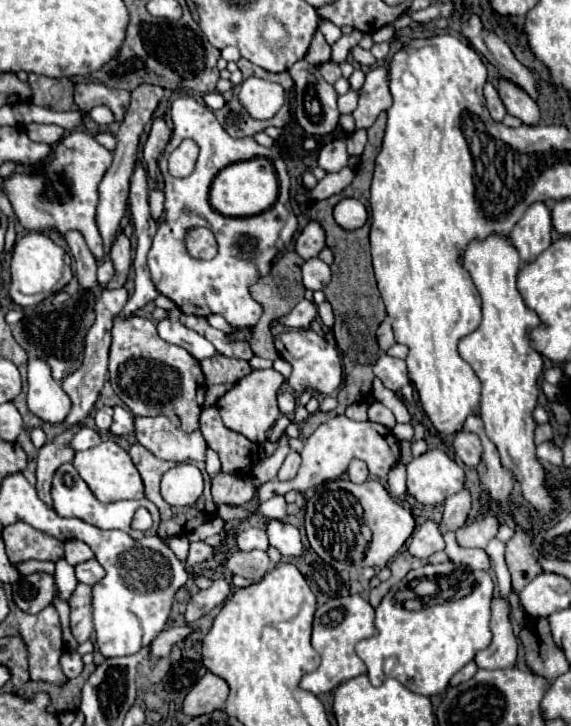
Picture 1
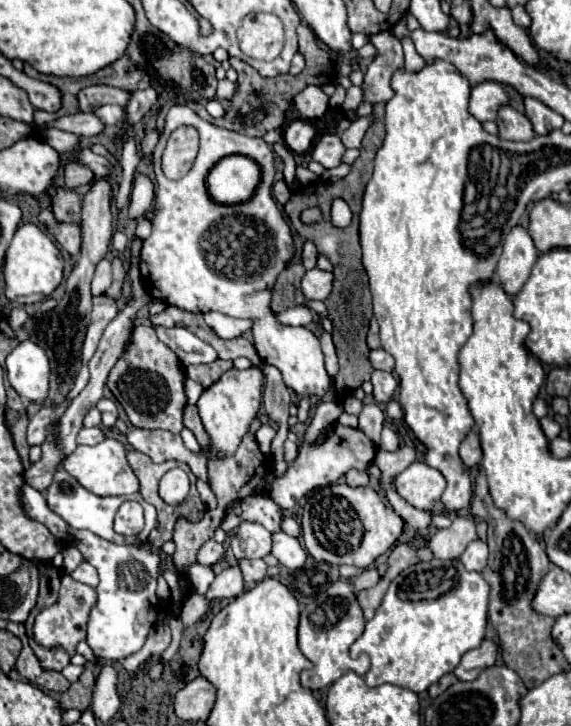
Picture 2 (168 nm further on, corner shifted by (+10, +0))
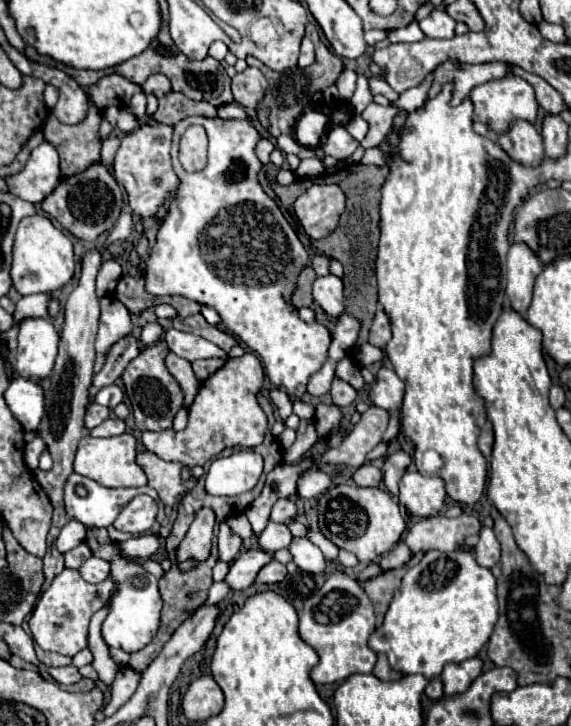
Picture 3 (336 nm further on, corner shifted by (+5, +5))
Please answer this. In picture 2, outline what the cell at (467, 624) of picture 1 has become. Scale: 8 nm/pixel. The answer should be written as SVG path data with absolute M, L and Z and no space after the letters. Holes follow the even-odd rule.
M434 558L400 572L392 580L374 618L366 622L362 636L350 646L352 658L358 658L362 652L370 656L372 666L364 682L368 686L392 682L412 692L428 690L430 684L458 666L464 652L480 646L488 622L488 592L490 588L482 574L464 570L460 560L440 562ZM402 576L426 578L404 582Z

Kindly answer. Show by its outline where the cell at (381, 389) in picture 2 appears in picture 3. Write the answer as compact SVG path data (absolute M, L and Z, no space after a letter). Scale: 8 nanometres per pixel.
M381 367L375 383L369 389L369 401L371 405L395 413L403 403L403 393L405 393L405 383L397 377L397 373L391 367Z

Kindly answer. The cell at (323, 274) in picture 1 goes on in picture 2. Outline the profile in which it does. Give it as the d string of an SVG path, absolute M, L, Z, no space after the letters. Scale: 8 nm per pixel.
M320 268L306 270L302 276L302 292L308 300L326 300L332 290L332 274Z

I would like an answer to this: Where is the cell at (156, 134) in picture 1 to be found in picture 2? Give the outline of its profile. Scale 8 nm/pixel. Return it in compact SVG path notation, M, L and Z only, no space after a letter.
M138 174L132 184L132 196L130 196L130 218L140 218L154 202L154 184L146 174Z

